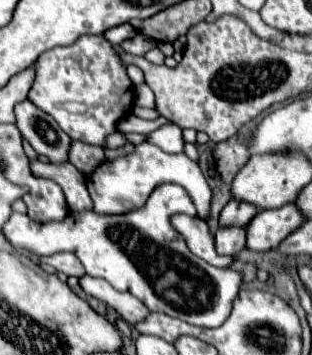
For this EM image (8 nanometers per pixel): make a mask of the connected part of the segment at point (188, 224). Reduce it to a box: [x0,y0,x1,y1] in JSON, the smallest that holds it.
[172,215,234,267]

